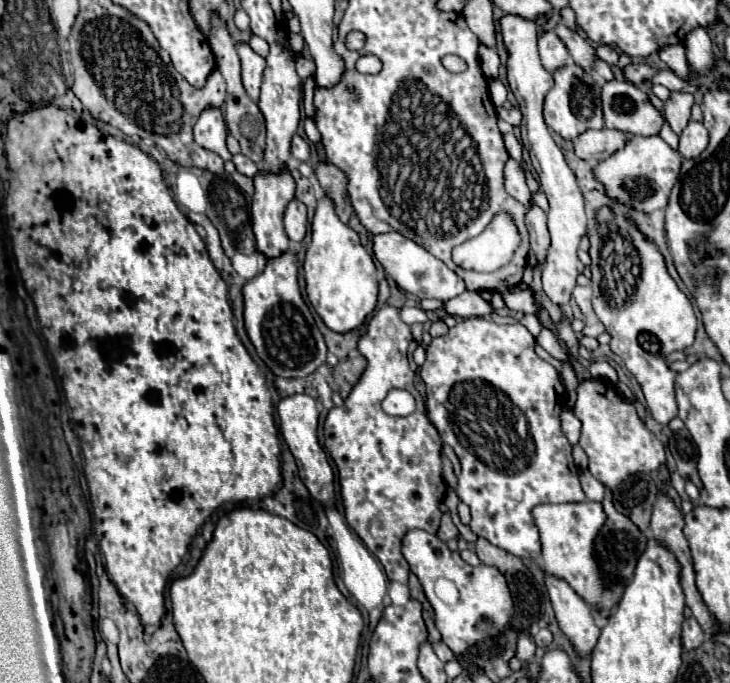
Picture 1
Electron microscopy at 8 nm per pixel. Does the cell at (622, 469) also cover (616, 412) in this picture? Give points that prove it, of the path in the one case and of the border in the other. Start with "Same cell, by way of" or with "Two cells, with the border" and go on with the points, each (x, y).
Same cell, by way of (606, 428)

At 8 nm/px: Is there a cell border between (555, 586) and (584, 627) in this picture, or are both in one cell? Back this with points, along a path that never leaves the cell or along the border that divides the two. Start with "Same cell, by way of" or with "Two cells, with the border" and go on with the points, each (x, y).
Same cell, by way of (572, 605)

